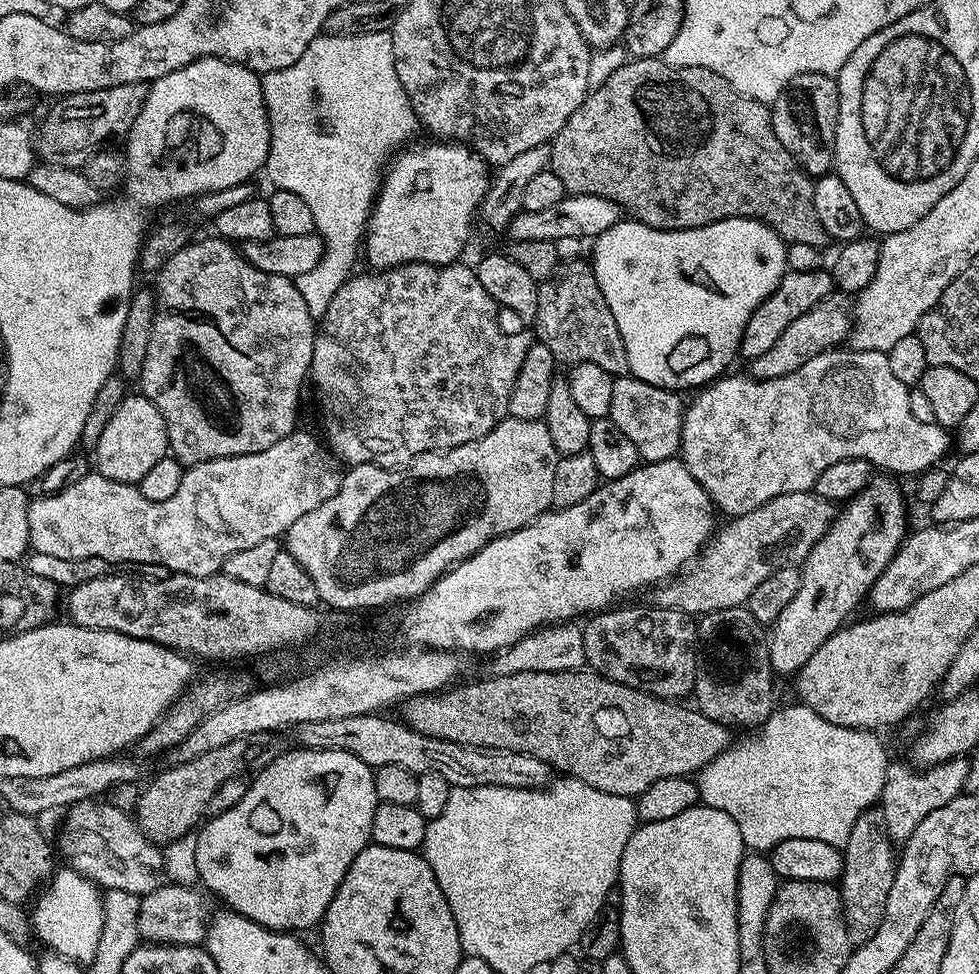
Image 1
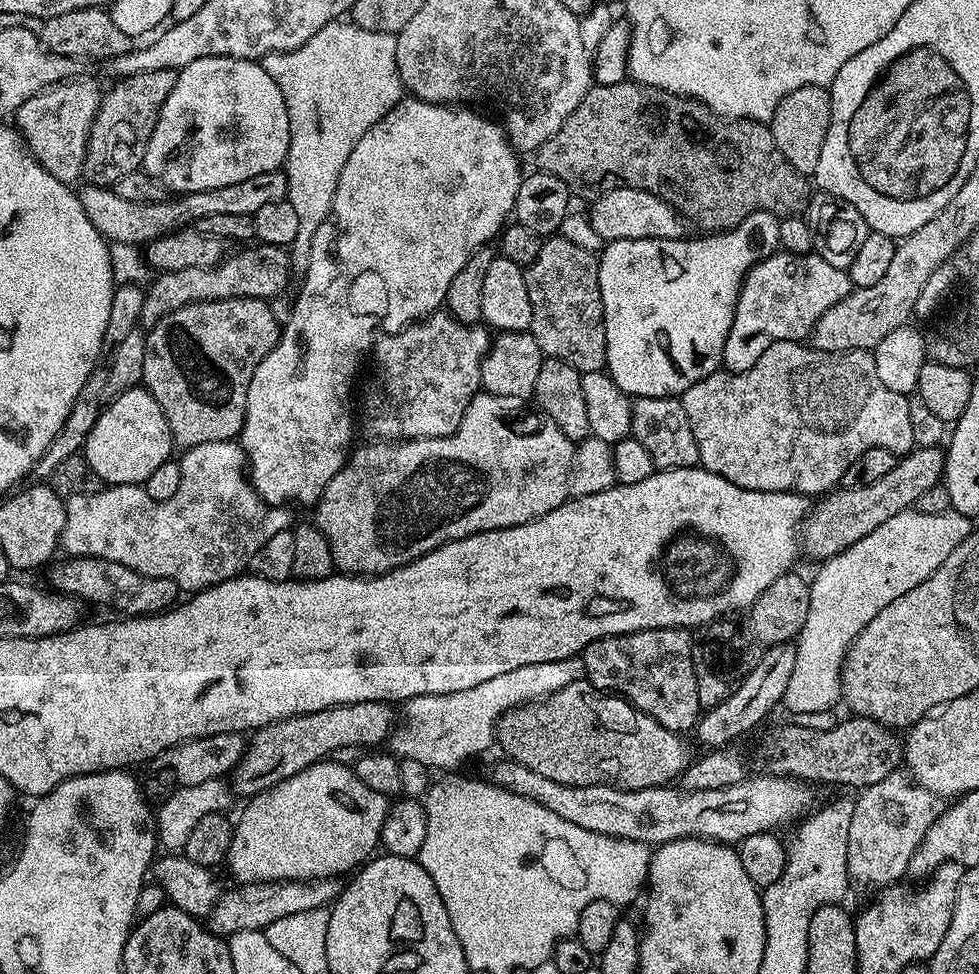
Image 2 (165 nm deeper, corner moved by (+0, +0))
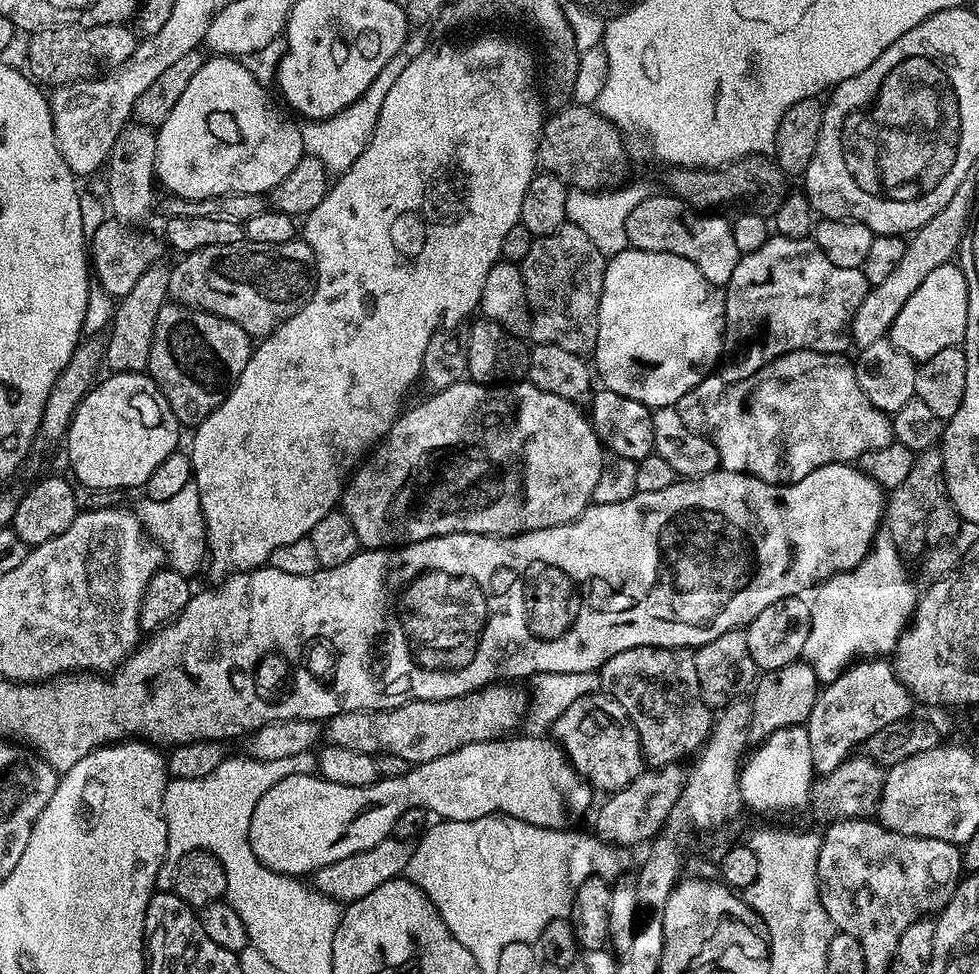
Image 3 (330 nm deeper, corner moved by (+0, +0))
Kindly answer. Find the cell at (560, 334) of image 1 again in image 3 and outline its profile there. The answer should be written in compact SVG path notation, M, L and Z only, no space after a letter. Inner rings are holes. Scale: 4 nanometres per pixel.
M565 223L554 234L537 236L530 246L530 254L519 264L522 282L526 282L526 298L528 309L532 319L531 339L538 344L549 344L550 346L562 346L562 350L570 350L570 354L588 358L596 351L598 342L598 314L600 313L600 295L604 285L604 271L608 260L578 230L578 226Z

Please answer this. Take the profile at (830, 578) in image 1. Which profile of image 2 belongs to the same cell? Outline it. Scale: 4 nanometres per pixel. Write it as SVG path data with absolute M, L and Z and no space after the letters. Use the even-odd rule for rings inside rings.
M791 643L787 644L774 644L768 647L765 647L763 649L762 655L760 657L760 661L757 662L754 667L750 670L750 674L746 674L746 678L740 683L740 685L737 686L737 688L730 694L730 698L726 698L725 700L722 701L718 706L714 706L713 708L707 709L701 715L695 729L694 729L694 736L697 736L698 739L701 740L702 743L705 744L705 749L708 750L724 750L729 747L728 744L731 742L731 740L736 740L739 738L739 736L744 736L747 734L748 731L751 730L751 728L756 728L759 726L760 723L763 722L764 719L767 718L768 715L771 714L772 712L772 707L775 706L775 704L779 705L781 701L784 699L784 695L786 694L786 685L790 683L790 674L794 674L794 658L796 657L796 649L793 647Z

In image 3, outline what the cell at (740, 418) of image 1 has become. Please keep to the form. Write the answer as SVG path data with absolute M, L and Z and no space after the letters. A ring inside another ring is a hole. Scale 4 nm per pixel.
M798 350L762 366L750 378L726 380L719 374L708 376L694 390L682 394L675 404L682 422L702 434L718 450L720 468L725 472L745 472L771 484L793 484L806 474L814 474L827 464L847 464L859 461L866 450L893 443L889 413L878 410L866 398L858 384L851 359L835 352Z

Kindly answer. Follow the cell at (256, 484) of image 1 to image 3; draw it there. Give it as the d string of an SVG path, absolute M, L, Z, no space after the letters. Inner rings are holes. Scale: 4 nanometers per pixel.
M195 483L182 486L180 493L174 494L174 498L166 502L154 502L147 498L141 501L141 504L135 505L134 508L136 517L139 518L145 533L164 549L167 567L173 572L181 572L183 576L195 577L195 572L203 564L205 567L208 551L208 535Z

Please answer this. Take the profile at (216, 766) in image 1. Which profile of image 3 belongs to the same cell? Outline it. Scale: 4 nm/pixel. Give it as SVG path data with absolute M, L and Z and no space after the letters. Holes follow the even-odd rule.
M497 682L458 698L409 700L407 704L377 712L340 712L329 718L322 736L329 744L362 750L371 756L390 754L406 758L409 766L434 762L434 758L442 758L450 750L513 735L530 711L529 693L516 687L520 686Z

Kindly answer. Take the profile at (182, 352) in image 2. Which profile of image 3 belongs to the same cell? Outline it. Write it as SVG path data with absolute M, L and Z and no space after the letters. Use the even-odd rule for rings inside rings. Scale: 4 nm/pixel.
M167 302L158 310L153 330L153 345L150 346L150 362L146 372L162 390L166 402L170 402L181 425L195 426L201 424L231 392L242 370L246 370L246 362L252 357L253 347L253 337L248 336L246 330L242 330L242 326L209 312Z

